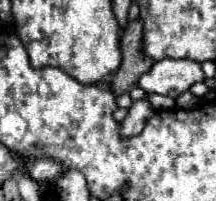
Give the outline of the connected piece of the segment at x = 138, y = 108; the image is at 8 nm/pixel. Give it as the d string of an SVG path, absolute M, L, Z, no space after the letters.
M137 100L137 102L133 102L133 106L129 108L127 118L121 122L121 138L133 138L133 136L137 136L145 128L145 124L153 116L153 112L155 110L151 108L149 100Z

